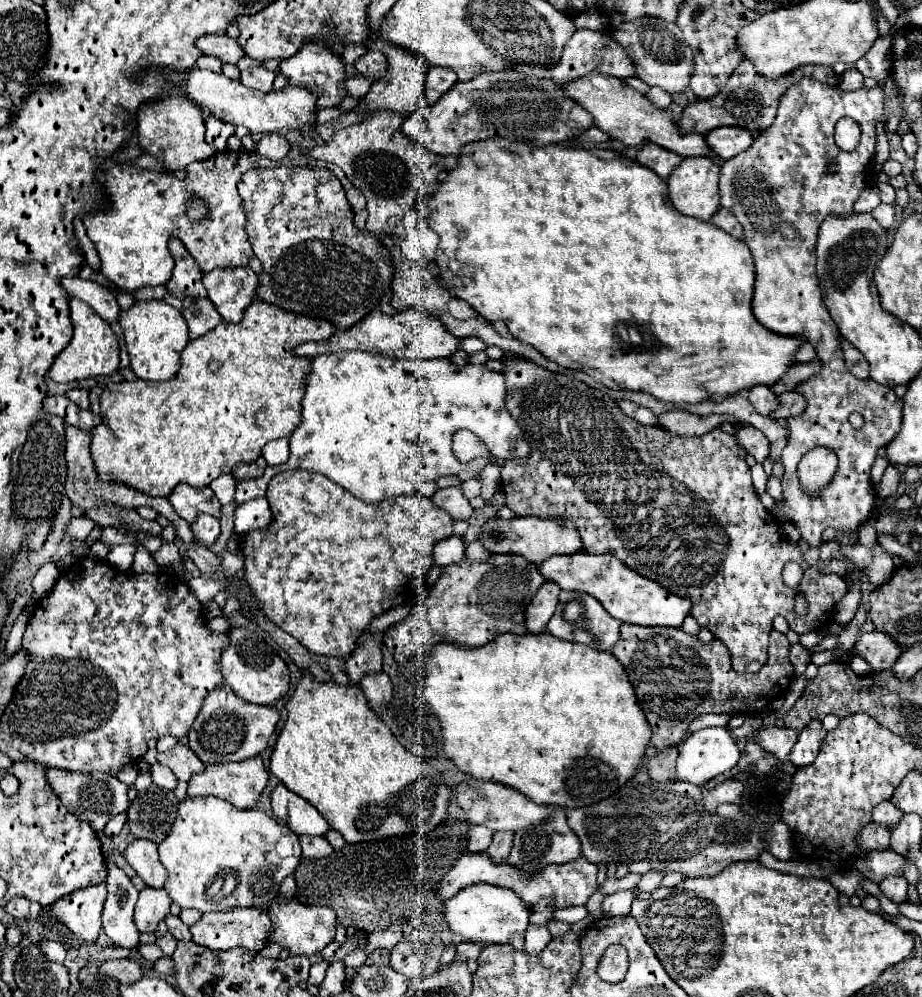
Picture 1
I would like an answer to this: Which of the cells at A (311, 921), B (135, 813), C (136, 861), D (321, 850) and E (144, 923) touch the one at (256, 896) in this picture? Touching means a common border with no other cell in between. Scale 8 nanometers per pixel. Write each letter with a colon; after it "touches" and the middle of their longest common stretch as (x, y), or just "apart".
A: touches (271, 901)
B: touches (172, 823)
C: touches (162, 864)
D: touches (300, 845)
E: touches (168, 894)

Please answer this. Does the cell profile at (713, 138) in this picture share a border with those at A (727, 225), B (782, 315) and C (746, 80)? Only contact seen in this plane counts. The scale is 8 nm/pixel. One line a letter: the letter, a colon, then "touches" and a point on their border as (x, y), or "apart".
A: apart
B: touches (738, 153)
C: touches (728, 126)

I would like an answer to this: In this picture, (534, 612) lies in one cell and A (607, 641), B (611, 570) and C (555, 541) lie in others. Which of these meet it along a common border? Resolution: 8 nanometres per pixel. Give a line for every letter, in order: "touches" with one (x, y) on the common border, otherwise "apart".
A: touches (554, 610)
B: touches (555, 582)
C: apart

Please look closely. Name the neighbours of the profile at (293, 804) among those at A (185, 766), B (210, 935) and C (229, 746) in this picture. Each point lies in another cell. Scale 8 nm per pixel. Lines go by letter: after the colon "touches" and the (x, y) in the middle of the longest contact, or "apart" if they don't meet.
A: apart
B: apart
C: apart

